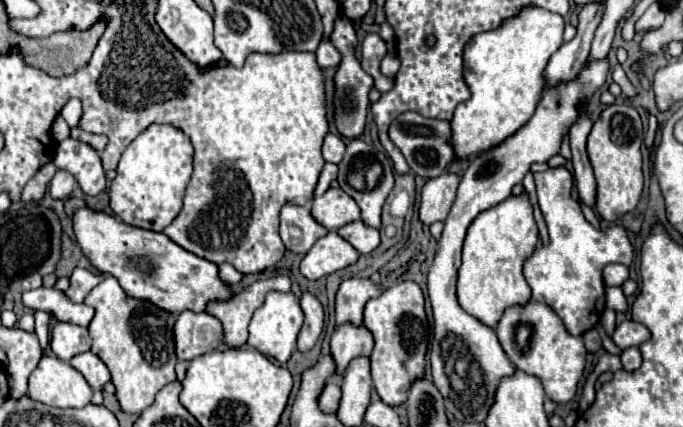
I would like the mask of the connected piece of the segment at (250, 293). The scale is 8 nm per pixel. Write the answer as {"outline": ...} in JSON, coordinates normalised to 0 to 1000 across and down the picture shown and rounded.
{"outline":[[[408,642],[391,656],[376,656],[353,684],[344,684],[335,703],[312,703],[303,712],[303,731],[324,749],[335,815],[350,815],[362,801],[362,763],[367,740],[385,712],[394,679],[423,684],[426,651],[420,642]]]}

